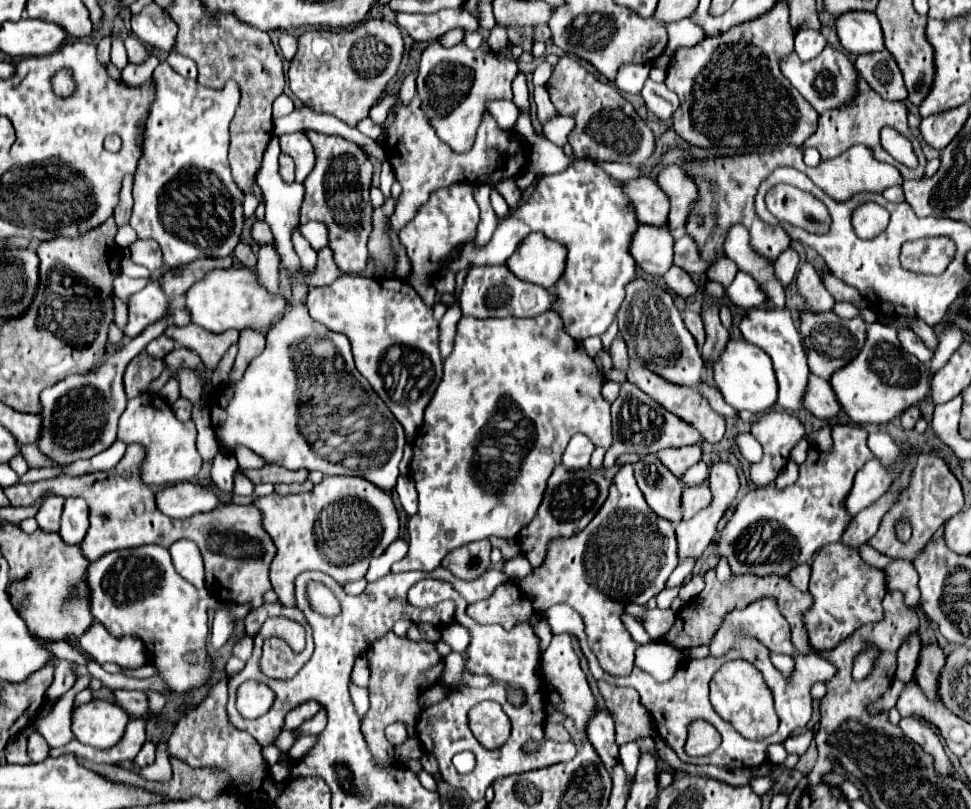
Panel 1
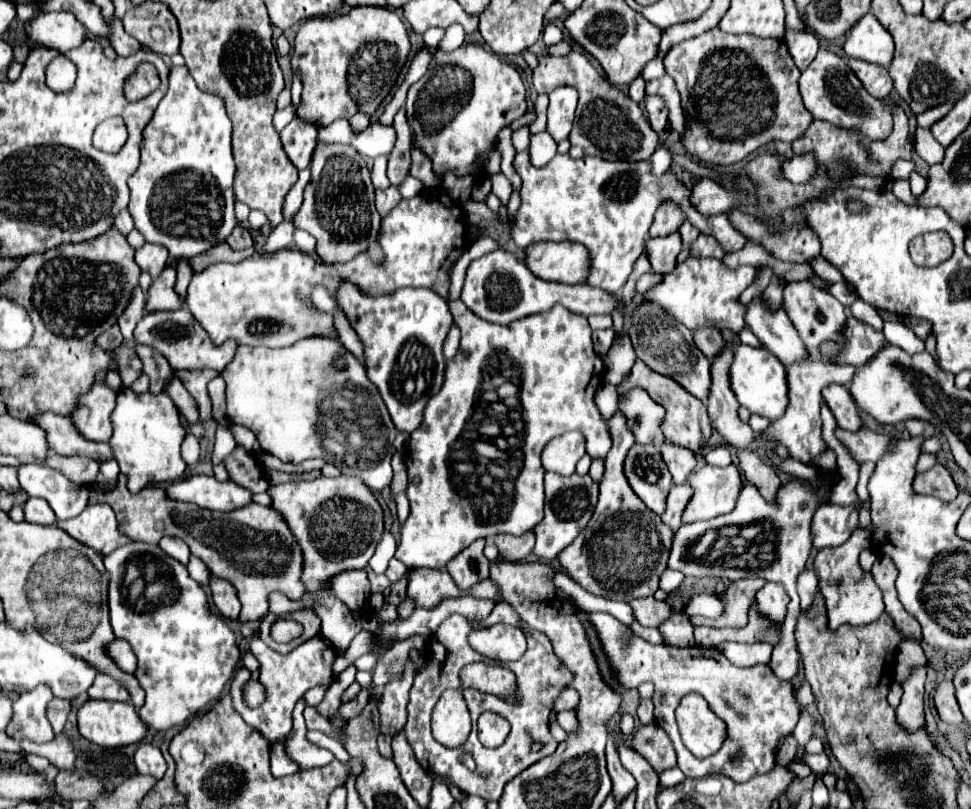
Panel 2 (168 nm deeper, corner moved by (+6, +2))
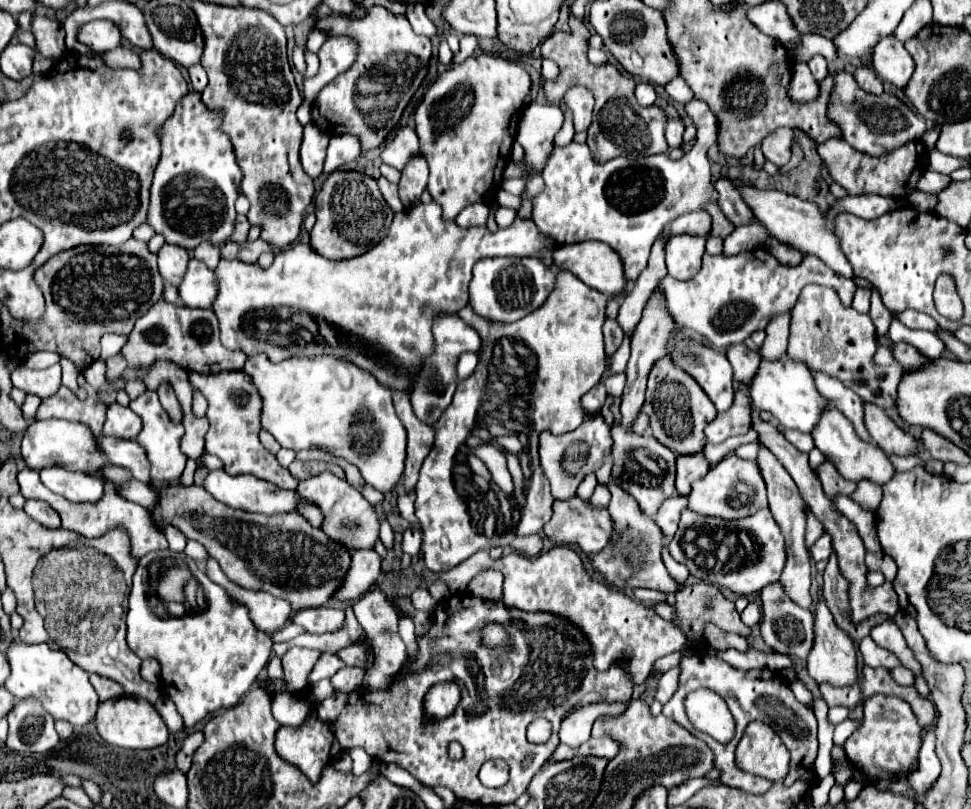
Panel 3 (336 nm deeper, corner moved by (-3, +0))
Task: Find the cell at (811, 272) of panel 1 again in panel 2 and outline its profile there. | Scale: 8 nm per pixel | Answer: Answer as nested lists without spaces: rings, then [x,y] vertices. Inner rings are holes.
[[[793,281],[793,283],[785,285],[783,307],[785,307],[785,313],[787,313],[789,321],[797,329],[801,341],[805,343],[809,355],[823,361],[823,363],[829,363],[831,359],[825,359],[825,357],[819,355],[819,345],[823,341],[835,341],[839,345],[845,343],[845,335],[843,335],[843,329],[845,329],[845,323],[847,323],[845,307],[833,295],[829,295],[823,289],[817,289],[817,287],[809,285],[807,281]]]

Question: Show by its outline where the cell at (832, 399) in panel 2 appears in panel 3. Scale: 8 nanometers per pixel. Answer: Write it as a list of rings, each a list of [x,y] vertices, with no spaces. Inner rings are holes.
[[[866,403],[864,423],[866,423],[866,429],[868,429],[872,441],[886,453],[910,455],[914,451],[916,439],[906,435],[880,407]]]

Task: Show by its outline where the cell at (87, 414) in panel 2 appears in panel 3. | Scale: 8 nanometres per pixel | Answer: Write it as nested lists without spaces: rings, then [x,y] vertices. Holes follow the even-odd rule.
[[[112,403],[108,407],[108,417],[106,417],[102,433],[120,437],[120,439],[134,439],[138,435],[140,427],[142,427],[142,421],[130,407]]]

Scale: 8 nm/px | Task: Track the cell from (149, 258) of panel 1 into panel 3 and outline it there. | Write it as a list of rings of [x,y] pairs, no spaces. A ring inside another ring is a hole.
[[[164,245],[158,251],[158,269],[160,269],[162,279],[172,285],[178,285],[182,281],[184,271],[186,271],[188,259],[190,259],[190,255],[182,247]]]

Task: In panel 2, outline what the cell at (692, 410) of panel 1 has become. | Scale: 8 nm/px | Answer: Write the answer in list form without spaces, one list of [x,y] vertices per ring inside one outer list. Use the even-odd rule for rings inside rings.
[[[641,359],[635,361],[631,373],[625,377],[623,385],[621,385],[625,391],[631,391],[635,387],[643,389],[649,393],[649,397],[653,401],[657,401],[663,409],[665,409],[665,419],[661,423],[661,431],[663,431],[663,437],[665,441],[673,443],[673,445],[679,445],[679,447],[687,447],[691,451],[697,451],[701,449],[713,429],[709,427],[709,417],[707,417],[707,409],[703,411],[703,401],[697,401],[697,397],[693,397],[691,393],[687,393],[677,381],[673,381],[673,377],[667,377],[667,375],[661,375],[661,373],[655,373],[653,369],[649,369]]]

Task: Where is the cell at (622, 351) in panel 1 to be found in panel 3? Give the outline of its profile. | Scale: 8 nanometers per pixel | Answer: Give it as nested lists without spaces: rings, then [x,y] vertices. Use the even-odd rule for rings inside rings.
[[[606,319],[606,323],[604,323],[604,345],[606,345],[606,355],[608,357],[616,353],[616,349],[622,345],[622,339],[624,339],[624,333],[618,327],[618,323]]]

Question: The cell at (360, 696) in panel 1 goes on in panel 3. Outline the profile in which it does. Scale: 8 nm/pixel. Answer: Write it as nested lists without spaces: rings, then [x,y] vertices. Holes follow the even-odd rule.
[[[324,471],[316,477],[300,481],[296,491],[306,501],[322,509],[322,515],[324,515],[322,531],[330,539],[334,539],[334,543],[342,543],[342,547],[346,547],[350,553],[360,549],[374,549],[378,541],[378,531],[380,531],[380,517],[376,509],[348,481],[342,481],[334,477],[330,471]]]

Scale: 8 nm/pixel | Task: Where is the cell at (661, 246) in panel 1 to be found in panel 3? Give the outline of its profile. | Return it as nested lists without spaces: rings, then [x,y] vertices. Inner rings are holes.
[[[674,235],[666,243],[666,265],[676,279],[690,279],[700,269],[706,239],[696,235]]]

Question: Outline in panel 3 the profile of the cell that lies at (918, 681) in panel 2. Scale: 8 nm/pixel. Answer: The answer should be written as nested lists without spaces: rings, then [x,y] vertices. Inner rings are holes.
[[[890,619],[890,621],[874,627],[870,637],[874,639],[876,645],[892,651],[900,659],[900,663],[914,673],[914,687],[916,687],[918,695],[922,695],[926,699],[930,695],[930,689],[928,689],[928,683],[926,683],[924,675],[922,675],[922,665],[916,661],[914,653],[908,649],[908,645],[906,645],[900,629],[896,627],[896,623]]]

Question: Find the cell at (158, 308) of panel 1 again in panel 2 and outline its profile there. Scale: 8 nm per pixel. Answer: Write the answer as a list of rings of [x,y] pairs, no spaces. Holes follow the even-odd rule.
[[[167,265],[161,273],[161,277],[157,277],[149,289],[149,299],[147,299],[147,311],[149,309],[165,309],[165,311],[173,311],[173,309],[181,309],[185,305],[185,301],[179,297],[179,293],[175,291],[175,281],[177,281],[177,271]]]

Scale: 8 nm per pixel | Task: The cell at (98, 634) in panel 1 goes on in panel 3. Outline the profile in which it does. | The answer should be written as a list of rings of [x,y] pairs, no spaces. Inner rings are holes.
[[[154,659],[142,661],[142,677],[146,681],[158,685],[158,681],[160,681],[160,665],[158,665],[158,661],[154,661]]]

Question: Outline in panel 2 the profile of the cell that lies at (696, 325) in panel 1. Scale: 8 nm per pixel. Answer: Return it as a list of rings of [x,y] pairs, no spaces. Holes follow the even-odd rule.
[[[699,329],[695,333],[695,341],[697,341],[697,347],[709,359],[717,357],[723,351],[723,347],[727,345],[727,341],[723,341],[723,337],[721,337],[721,333],[717,329]]]

